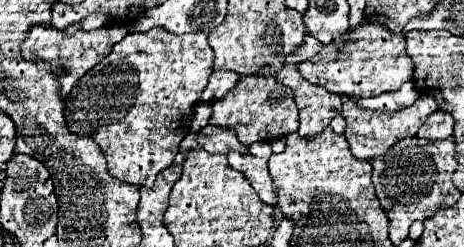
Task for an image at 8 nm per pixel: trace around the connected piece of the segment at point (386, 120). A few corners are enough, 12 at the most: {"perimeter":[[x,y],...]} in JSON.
{"perimeter":[[421,95],[399,111],[367,111],[343,99],[345,137],[371,161],[415,137],[437,101]]}

